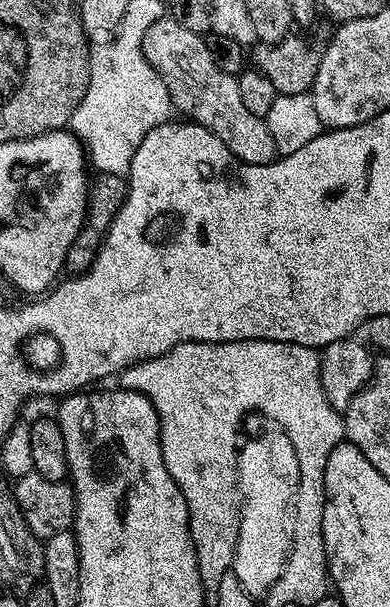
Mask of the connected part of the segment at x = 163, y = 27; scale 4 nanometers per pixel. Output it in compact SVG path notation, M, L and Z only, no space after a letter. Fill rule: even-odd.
M165 16L145 32L141 50L168 86L173 107L179 113L181 110L185 119L214 132L214 136L218 136L218 140L230 148L237 162L268 166L276 161L278 155L274 148L274 136L270 136L267 121L254 116L254 112L242 104L237 75L222 72L222 68L214 64L208 43L201 35L190 32L190 28L182 28L178 20Z

